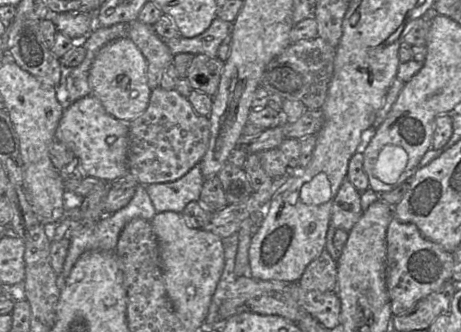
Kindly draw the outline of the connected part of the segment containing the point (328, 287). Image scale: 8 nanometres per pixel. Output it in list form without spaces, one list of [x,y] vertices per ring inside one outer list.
[[[324,249],[304,270],[298,284],[307,291],[334,291],[337,283],[336,262]]]

